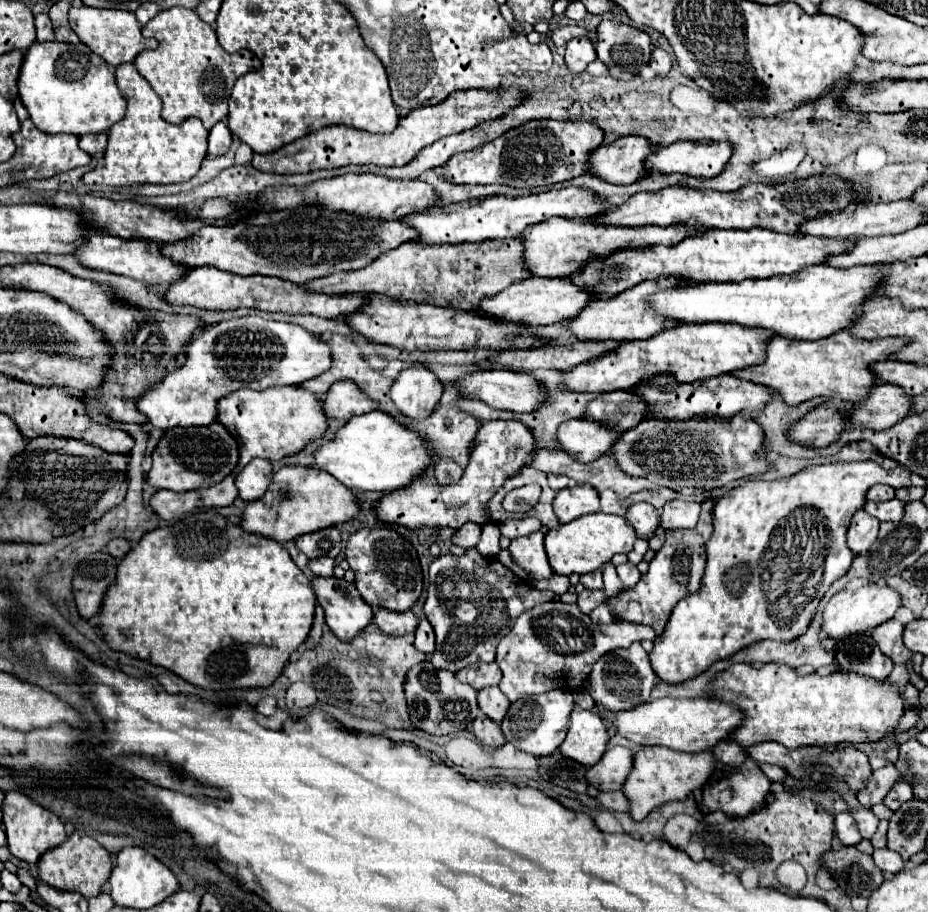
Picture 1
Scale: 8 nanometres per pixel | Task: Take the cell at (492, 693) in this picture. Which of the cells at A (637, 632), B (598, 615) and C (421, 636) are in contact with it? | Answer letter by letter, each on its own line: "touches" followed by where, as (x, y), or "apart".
A: touches (503, 693)
B: apart
C: apart

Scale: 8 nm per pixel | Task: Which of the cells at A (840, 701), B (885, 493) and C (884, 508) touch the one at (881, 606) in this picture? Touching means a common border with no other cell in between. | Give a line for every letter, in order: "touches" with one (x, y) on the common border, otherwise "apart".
A: apart
B: apart
C: apart

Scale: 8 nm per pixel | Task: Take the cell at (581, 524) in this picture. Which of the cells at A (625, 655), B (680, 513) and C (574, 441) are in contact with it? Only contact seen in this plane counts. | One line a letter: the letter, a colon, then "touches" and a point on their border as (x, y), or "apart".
A: apart
B: apart
C: apart

